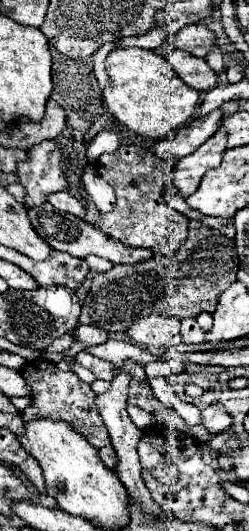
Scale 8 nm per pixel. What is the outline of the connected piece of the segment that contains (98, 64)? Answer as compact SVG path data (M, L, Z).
M111 41L111 43L105 43L99 51L95 51L93 55L91 55L91 61L93 61L93 71L95 71L95 77L97 77L97 83L99 83L99 87L101 87L101 91L103 91L103 87L105 87L105 83L107 83L107 71L105 71L105 59L107 59L107 55L115 49L115 41Z

